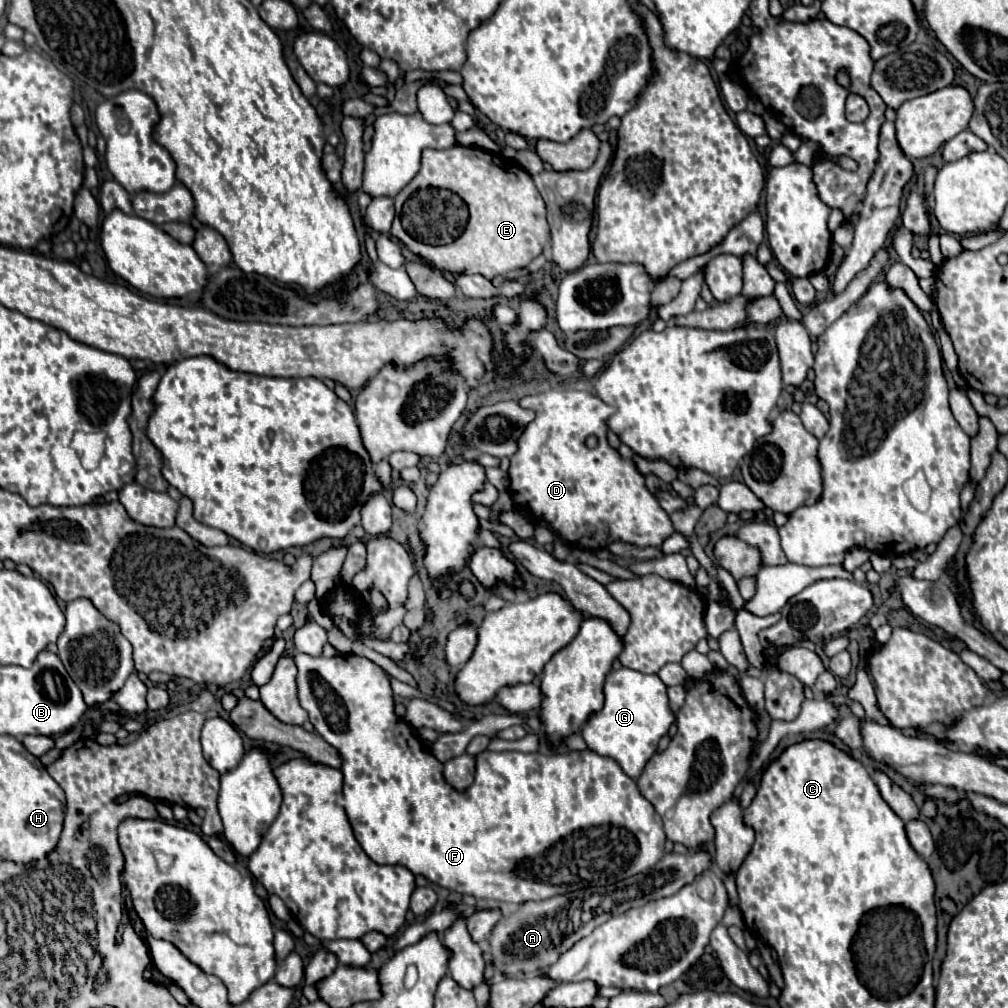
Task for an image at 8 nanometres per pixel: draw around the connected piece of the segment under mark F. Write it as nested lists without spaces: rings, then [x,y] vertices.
[[[305,653],[295,655],[295,665],[299,669],[297,673],[297,687],[299,687],[299,701],[301,707],[309,713],[309,721],[313,723],[315,731],[339,751],[341,757],[341,773],[343,773],[343,797],[345,797],[345,813],[351,821],[355,839],[367,853],[367,857],[379,865],[403,865],[407,867],[413,875],[423,875],[427,881],[457,891],[457,893],[467,893],[473,895],[475,899],[485,899],[485,901],[501,901],[501,903],[513,903],[521,905],[527,901],[543,901],[555,895],[565,895],[573,893],[579,889],[587,887],[603,887],[621,879],[627,879],[631,875],[641,873],[643,869],[653,867],[661,857],[663,857],[663,845],[665,845],[665,833],[663,833],[663,823],[661,817],[657,815],[655,807],[641,795],[637,789],[637,783],[629,779],[619,765],[609,759],[601,757],[589,749],[585,751],[571,751],[571,753],[521,753],[521,751],[483,751],[477,755],[477,773],[475,773],[475,783],[465,789],[457,791],[443,779],[443,769],[441,761],[427,751],[425,743],[417,735],[417,731],[405,723],[405,719],[395,715],[395,699],[393,699],[393,689],[389,675],[369,661],[367,657],[359,655],[345,655],[345,657],[307,657]]]

